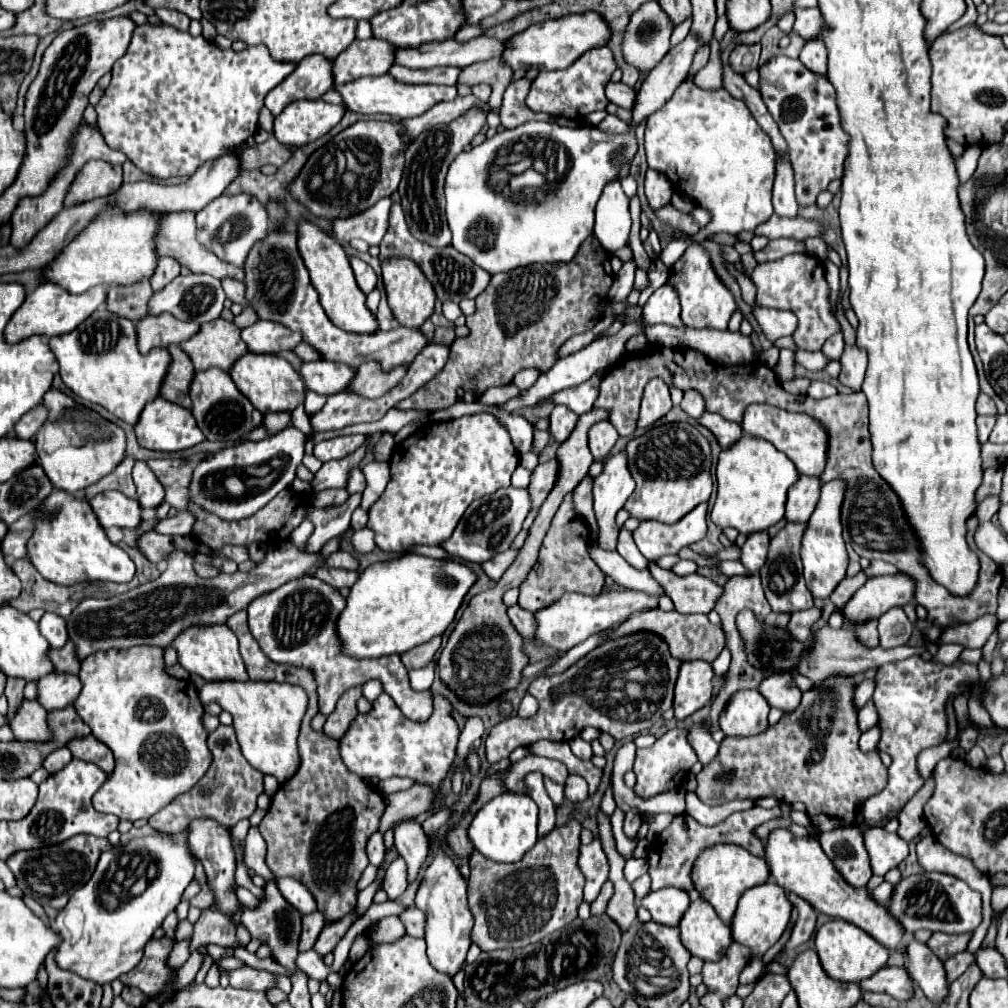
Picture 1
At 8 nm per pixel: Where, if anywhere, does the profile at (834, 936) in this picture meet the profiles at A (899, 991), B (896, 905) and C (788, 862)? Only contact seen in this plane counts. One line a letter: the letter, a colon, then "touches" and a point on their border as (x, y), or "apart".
A: touches (873, 973)
B: apart
C: touches (864, 931)

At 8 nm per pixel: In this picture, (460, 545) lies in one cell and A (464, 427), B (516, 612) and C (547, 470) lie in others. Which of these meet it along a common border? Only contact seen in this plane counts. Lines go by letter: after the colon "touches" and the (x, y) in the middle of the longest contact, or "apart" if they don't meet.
A: touches (468, 508)
B: apart
C: touches (530, 498)

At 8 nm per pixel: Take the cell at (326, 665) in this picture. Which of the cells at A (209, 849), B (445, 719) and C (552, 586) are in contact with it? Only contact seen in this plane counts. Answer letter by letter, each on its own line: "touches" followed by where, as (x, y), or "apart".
A: apart
B: touches (404, 714)
C: apart

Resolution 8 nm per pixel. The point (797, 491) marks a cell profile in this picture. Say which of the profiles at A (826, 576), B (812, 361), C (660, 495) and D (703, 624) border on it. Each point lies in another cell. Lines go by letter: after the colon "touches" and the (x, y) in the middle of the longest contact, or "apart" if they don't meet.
A: touches (816, 504)
B: apart
C: apart
D: apart

